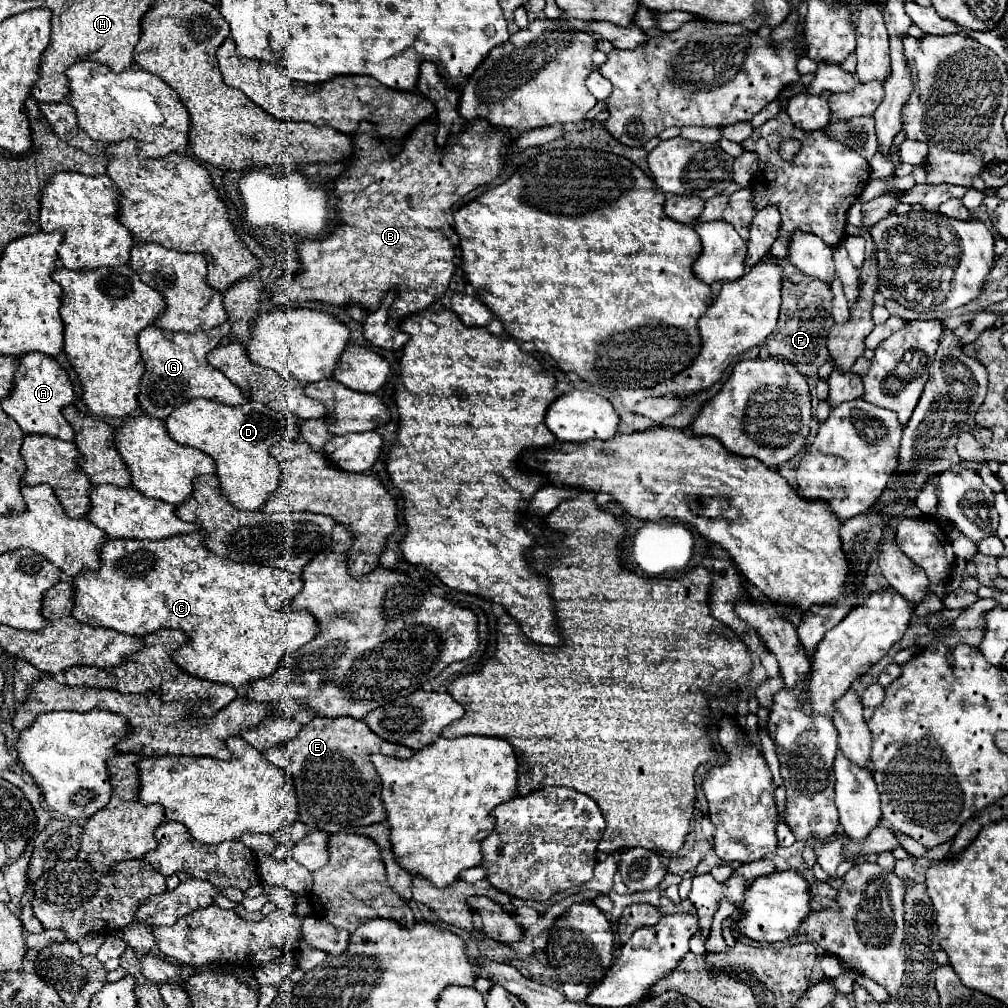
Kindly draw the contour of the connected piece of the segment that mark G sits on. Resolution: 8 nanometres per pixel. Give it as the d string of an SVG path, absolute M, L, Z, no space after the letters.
M223 323L217 329L187 335L163 331L151 325L139 333L139 351L145 361L145 375L141 379L141 391L137 399L147 415L165 419L179 405L185 405L187 401L197 397L205 397L225 405L247 403L247 397L239 393L239 387L231 385L231 381L227 381L227 377L223 377L223 373L219 373L219 369L215 369L207 361L207 353L211 353L211 349L215 349L221 343L221 339L229 335L229 327L231 325Z

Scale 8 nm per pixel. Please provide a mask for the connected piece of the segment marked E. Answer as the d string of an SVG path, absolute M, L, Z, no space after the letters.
M313 717L295 741L291 739L283 749L269 749L265 757L285 769L287 785L299 801L299 821L311 829L339 833L343 827L363 827L387 819L381 801L381 781L369 759L373 753L411 757L415 751L383 741L367 729L363 719Z

